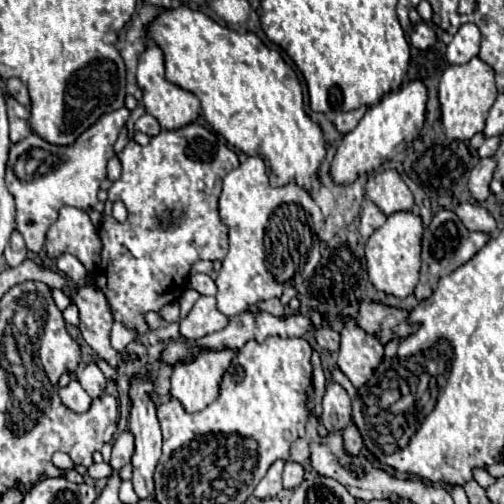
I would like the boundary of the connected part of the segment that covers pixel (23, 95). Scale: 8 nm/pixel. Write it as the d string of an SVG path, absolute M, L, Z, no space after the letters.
M9 78L9 80L7 80L5 90L7 90L7 94L9 94L9 96L13 96L17 102L21 102L23 106L29 106L27 86L25 86L21 80L17 80L17 78Z

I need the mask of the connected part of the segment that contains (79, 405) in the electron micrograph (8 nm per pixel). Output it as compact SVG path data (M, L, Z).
M75 378L65 388L61 388L59 394L63 404L75 412L85 412L91 406L91 396L81 388L81 384Z

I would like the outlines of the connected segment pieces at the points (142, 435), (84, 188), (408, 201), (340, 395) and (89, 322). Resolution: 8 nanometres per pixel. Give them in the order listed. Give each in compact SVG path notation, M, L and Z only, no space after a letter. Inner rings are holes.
M133 378L131 380L131 400L133 400L133 408L131 408L131 420L129 420L129 432L135 436L135 454L133 454L133 486L139 498L149 498L155 500L153 496L153 472L157 466L157 460L161 456L161 428L155 416L155 404L151 400L153 394L153 384L149 380L141 380L141 378Z
M121 108L115 110L111 114L105 114L93 128L89 128L75 144L69 146L57 146L49 144L35 134L29 134L23 142L11 144L11 152L9 152L9 162L7 162L7 174L5 174L5 184L7 190L13 194L15 198L15 222L17 222L17 230L23 234L27 250L29 252L41 252L43 248L43 236L47 232L47 228L57 220L59 208L61 204L65 206L75 206L81 210L93 208L99 200L97 200L97 192L101 182L105 180L105 166L107 160L115 154L113 152L113 144L119 136L119 130L123 128L123 124L129 118L129 110ZM32 148L41 148L53 153L57 156L57 162L53 166L51 172L27 182L27 180L19 180L13 172L13 166L22 154L27 153Z
M395 170L371 176L367 180L367 198L385 214L413 210L413 194Z
M329 384L321 400L321 420L327 432L341 432L351 424L351 398L339 384Z
M81 288L73 300L79 308L79 330L99 358L117 366L117 352L109 344L113 316L107 298L97 288Z

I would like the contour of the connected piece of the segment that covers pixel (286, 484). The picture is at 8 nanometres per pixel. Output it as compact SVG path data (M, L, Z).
M285 462L283 470L283 488L297 488L303 482L303 468L295 462Z

